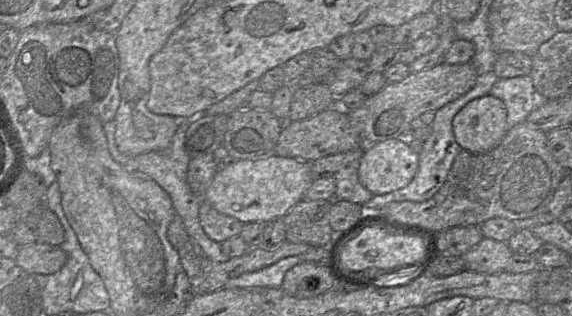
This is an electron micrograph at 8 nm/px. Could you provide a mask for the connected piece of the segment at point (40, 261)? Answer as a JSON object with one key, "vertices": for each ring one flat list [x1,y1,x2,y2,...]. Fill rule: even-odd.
{"vertices":[[34,242,18,247,16,264,29,275,49,275,58,272,66,263,67,255,59,246]]}

